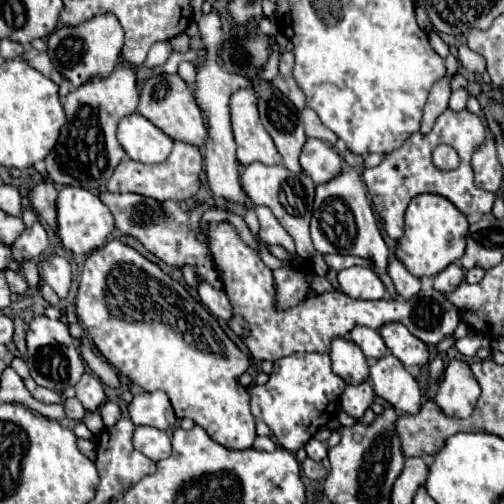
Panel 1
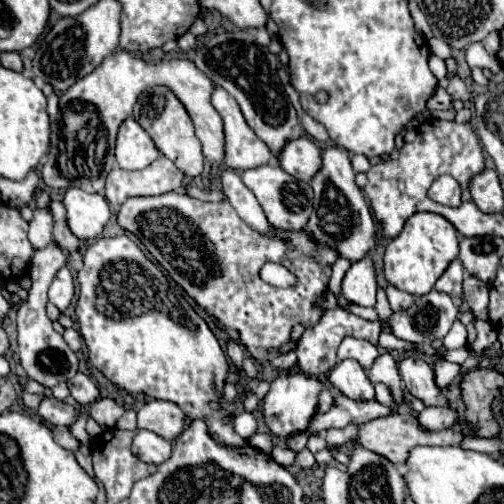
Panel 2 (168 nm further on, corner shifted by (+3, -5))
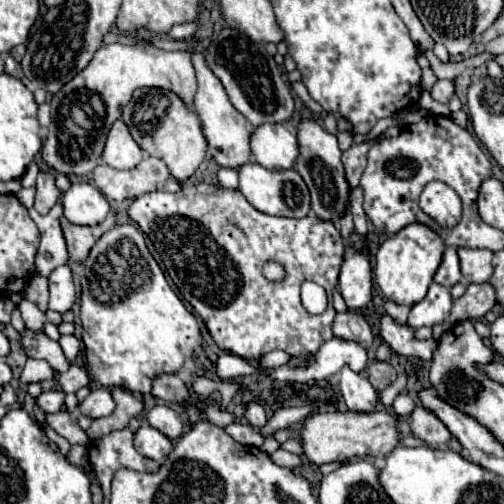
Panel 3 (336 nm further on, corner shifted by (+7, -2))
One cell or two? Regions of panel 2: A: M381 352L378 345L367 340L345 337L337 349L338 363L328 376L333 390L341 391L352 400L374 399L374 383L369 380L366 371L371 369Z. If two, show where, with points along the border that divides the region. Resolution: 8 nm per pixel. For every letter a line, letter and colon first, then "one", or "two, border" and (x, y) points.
A: two, border (338, 361), (347, 357), (353, 358), (365, 371)

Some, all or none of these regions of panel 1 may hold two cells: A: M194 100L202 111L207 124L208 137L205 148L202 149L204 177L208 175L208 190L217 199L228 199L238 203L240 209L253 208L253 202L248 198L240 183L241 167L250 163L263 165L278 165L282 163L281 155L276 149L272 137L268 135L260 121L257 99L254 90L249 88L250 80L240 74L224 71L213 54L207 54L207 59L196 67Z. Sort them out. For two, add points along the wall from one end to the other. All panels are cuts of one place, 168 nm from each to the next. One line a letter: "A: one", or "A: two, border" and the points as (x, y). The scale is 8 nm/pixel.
A: two, border (247, 87), (238, 88), (228, 101), (230, 125), (240, 167)

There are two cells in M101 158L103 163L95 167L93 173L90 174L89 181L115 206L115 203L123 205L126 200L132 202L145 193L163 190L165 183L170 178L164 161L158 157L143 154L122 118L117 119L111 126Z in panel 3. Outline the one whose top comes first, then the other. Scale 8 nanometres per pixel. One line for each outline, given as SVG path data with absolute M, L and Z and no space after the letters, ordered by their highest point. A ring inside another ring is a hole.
M117 119L106 137L102 162L113 169L127 170L138 165L144 156L123 119Z
M144 156L138 165L127 170L118 170L100 164L90 174L89 181L97 187L113 205L133 201L152 191L163 190L170 173L164 161L158 157Z

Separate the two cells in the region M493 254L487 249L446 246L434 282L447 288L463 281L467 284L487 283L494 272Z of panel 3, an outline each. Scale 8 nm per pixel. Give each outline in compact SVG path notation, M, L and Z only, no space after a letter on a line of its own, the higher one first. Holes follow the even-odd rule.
M446 246L439 268L437 268L437 272L434 275L434 282L447 288L463 282L457 250L458 248L453 246Z
M458 248L463 281L467 284L487 283L493 276L494 252L487 249Z

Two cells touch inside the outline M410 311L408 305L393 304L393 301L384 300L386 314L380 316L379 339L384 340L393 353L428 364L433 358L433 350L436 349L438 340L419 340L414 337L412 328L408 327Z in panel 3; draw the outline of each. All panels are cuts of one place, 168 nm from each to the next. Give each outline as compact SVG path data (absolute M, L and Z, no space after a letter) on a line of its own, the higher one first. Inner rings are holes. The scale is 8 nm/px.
M384 300L384 312L398 325L408 326L410 311L411 309L408 305L393 304L393 301Z
M389 315L380 316L379 331L379 339L384 340L393 353L408 359L424 361L425 364L433 358L433 350L436 349L438 340L417 339L412 328L398 325Z

